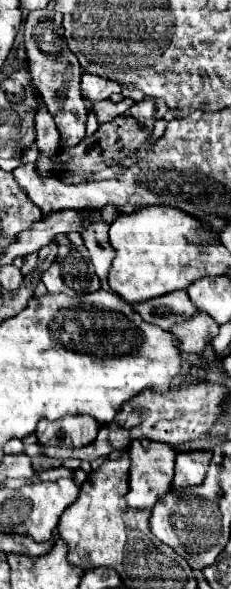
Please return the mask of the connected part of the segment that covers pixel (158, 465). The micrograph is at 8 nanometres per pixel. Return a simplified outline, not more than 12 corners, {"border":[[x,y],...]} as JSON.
{"border":[[157,441],[127,449],[135,509],[153,509],[171,491],[175,451]]}

